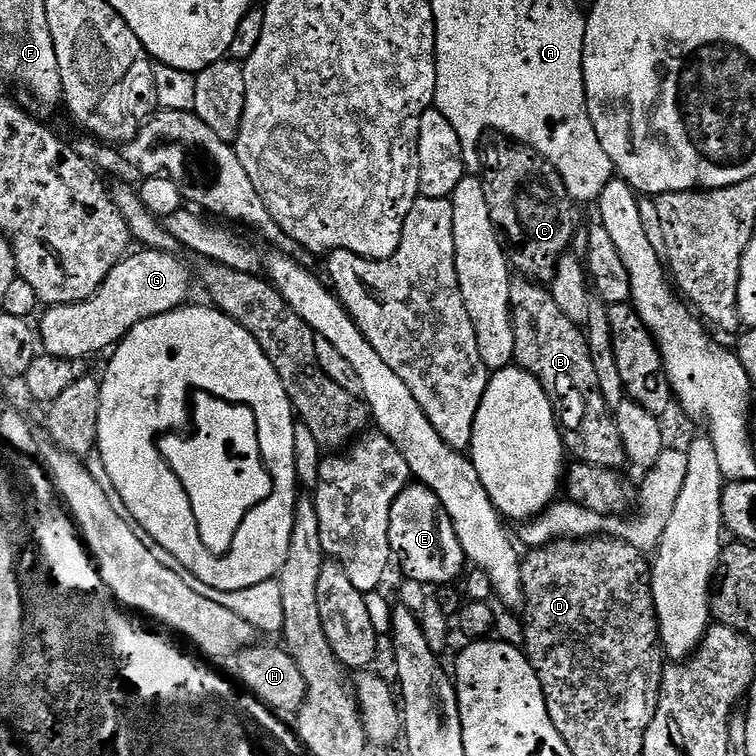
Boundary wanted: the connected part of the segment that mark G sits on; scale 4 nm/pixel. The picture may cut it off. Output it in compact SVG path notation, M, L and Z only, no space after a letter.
M140 250L137 256L131 256L112 267L91 300L58 304L47 309L44 321L38 324L38 336L47 355L63 360L84 360L106 348L115 349L128 332L142 322L174 312L189 303L194 272L179 260L179 255Z

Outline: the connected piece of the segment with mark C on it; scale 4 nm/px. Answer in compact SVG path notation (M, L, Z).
M497 135L495 139L484 152L492 220L510 245L510 260L515 271L532 282L551 282L556 277L556 264L573 247L578 232L578 205L566 190L562 174L530 145L507 136Z

